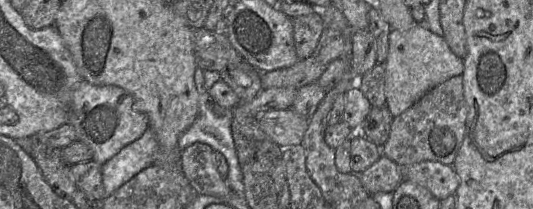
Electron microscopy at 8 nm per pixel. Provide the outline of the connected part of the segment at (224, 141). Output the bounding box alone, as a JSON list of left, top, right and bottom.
[180,93,243,193]

